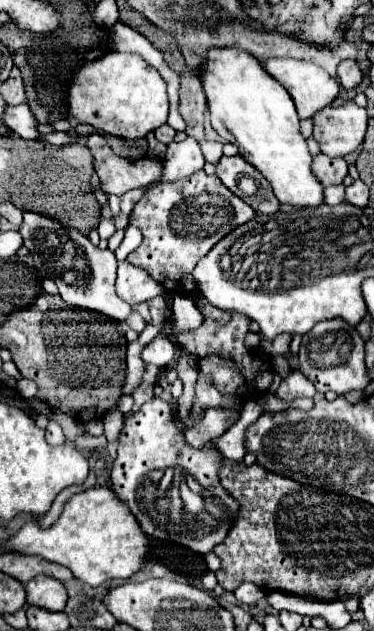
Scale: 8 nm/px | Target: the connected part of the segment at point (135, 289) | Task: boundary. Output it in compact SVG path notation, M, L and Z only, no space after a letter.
M119 261L117 293L127 303L135 305L155 299L157 295L163 293L163 287L157 281L153 281L153 277L143 267L131 265L129 261Z

